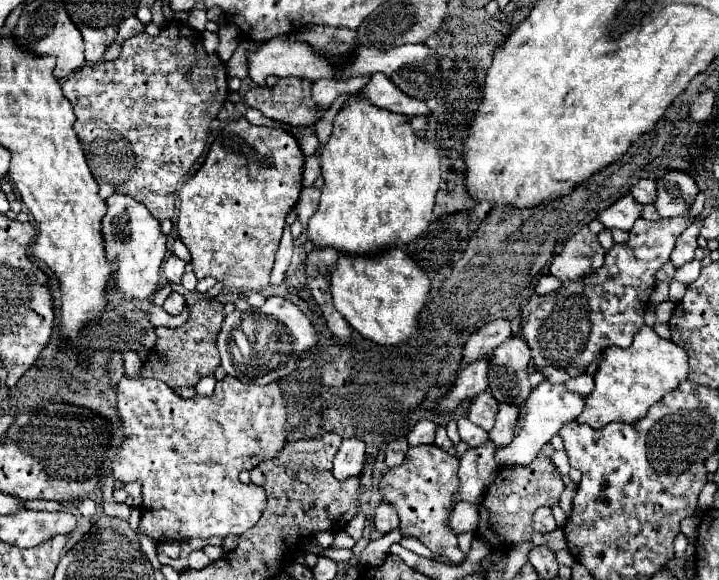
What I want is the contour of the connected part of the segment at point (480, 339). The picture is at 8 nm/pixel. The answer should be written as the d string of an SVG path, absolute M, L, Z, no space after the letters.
M494 320L494 322L486 324L486 326L482 326L466 342L466 346L464 346L464 360L462 360L460 368L464 368L464 366L472 364L474 360L482 358L486 352L494 350L496 346L500 346L510 336L512 336L512 328L510 328L508 320Z

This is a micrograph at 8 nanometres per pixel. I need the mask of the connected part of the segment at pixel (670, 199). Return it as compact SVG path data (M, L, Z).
M676 170L668 172L656 184L658 184L658 198L654 204L662 218L684 216L694 204L696 194L700 192L688 174Z

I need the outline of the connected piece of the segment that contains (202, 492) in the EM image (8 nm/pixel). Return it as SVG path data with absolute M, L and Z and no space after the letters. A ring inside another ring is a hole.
M224 376L216 382L212 396L192 396L188 400L176 396L160 380L148 378L120 378L116 410L122 422L124 440L120 452L112 462L116 480L140 482L142 484L142 520L138 530L146 534L154 544L182 542L188 538L210 538L228 536L250 530L264 512L266 496L260 486L242 484L238 474L242 470L256 468L262 460L272 460L282 452L286 442L286 404L278 382L268 386L244 384L232 376Z

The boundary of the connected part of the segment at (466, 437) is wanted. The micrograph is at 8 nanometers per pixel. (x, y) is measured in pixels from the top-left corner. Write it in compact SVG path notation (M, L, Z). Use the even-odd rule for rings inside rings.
M468 418L458 420L458 432L460 432L462 442L466 442L472 448L476 448L476 446L480 446L480 444L484 444L488 440L488 432L478 428L476 424L472 424Z

